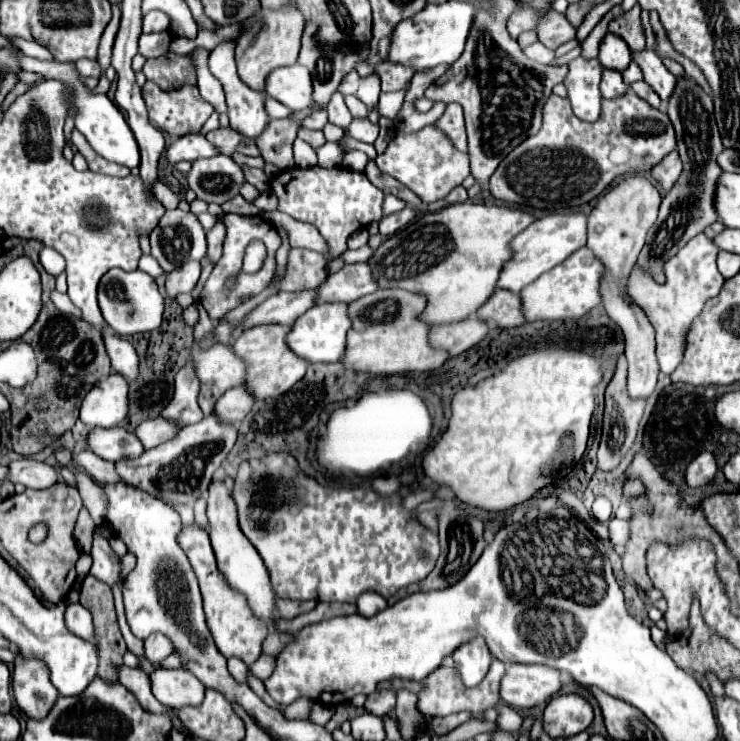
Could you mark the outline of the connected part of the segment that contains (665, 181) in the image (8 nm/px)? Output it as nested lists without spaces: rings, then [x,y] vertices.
[[[672,151],[658,165],[654,165],[652,179],[656,183],[660,183],[664,187],[664,191],[670,191],[670,185],[674,185],[680,171],[682,171],[682,161],[678,157],[678,151]]]

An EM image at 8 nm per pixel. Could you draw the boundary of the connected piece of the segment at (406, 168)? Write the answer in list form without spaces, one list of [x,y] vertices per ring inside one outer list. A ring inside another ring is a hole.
[[[430,125],[420,129],[418,133],[412,133],[410,137],[396,135],[394,141],[390,141],[390,145],[386,147],[386,151],[376,157],[376,165],[384,173],[392,175],[402,185],[412,189],[426,205],[446,197],[454,187],[462,185],[462,181],[470,173],[468,153],[460,153],[458,149],[454,149],[450,145],[450,139],[442,137],[442,133],[438,133],[438,129]]]

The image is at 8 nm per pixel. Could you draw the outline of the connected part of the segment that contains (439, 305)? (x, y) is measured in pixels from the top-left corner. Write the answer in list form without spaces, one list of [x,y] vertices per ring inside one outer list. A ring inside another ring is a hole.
[[[454,203],[436,213],[418,215],[404,229],[382,243],[368,261],[382,289],[400,287],[424,293],[428,299],[422,321],[442,325],[474,315],[496,291],[502,267],[512,259],[512,239],[536,217],[506,205]]]

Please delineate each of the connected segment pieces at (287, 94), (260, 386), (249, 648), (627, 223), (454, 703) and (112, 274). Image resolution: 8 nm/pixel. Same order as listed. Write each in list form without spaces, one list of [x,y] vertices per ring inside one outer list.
[[[302,65],[274,69],[266,77],[266,95],[284,103],[290,111],[308,109],[312,97],[312,81],[308,69]]]
[[[256,325],[252,329],[242,331],[242,335],[234,341],[234,351],[246,361],[248,365],[248,379],[246,385],[250,387],[250,391],[254,393],[254,397],[258,399],[266,399],[266,397],[278,397],[282,393],[286,393],[296,381],[300,381],[306,373],[306,369],[310,367],[310,363],[302,357],[298,357],[288,345],[286,345],[286,337],[290,333],[292,325]]]
[[[182,525],[182,531],[178,533],[178,545],[188,555],[190,565],[200,581],[208,629],[216,641],[218,651],[224,657],[238,657],[250,667],[262,653],[262,641],[268,633],[266,625],[262,625],[260,621],[254,621],[254,615],[250,613],[250,607],[246,605],[246,601],[242,601],[242,597],[238,597],[238,593],[230,593],[230,589],[226,589],[226,581],[222,581],[222,575],[218,573],[216,557],[210,547],[206,529],[202,529],[198,525]]]
[[[640,175],[626,177],[610,191],[596,197],[596,203],[588,215],[588,247],[604,263],[604,281],[602,281],[602,305],[610,319],[618,323],[626,337],[626,359],[628,359],[628,395],[632,399],[648,399],[656,387],[658,363],[656,363],[656,341],[654,329],[638,305],[626,297],[626,277],[634,267],[638,253],[644,247],[646,233],[654,225],[660,207],[660,191],[654,183]]]
[[[492,659],[490,671],[484,677],[484,681],[480,685],[468,689],[468,687],[462,685],[462,681],[458,681],[458,671],[456,669],[440,667],[430,677],[426,677],[426,681],[424,681],[426,687],[424,687],[424,691],[418,693],[418,707],[422,707],[422,713],[430,713],[434,717],[446,717],[446,715],[460,713],[460,711],[472,711],[474,717],[480,719],[484,709],[490,709],[490,707],[498,705],[498,701],[500,701],[498,687],[500,687],[500,679],[502,679],[504,671],[506,671],[506,665],[498,659]]]
[[[110,269],[98,285],[98,305],[102,311],[104,321],[122,337],[136,335],[136,333],[148,333],[160,327],[162,313],[164,313],[164,297],[160,295],[156,281],[142,273],[142,271],[122,271],[122,269]]]

